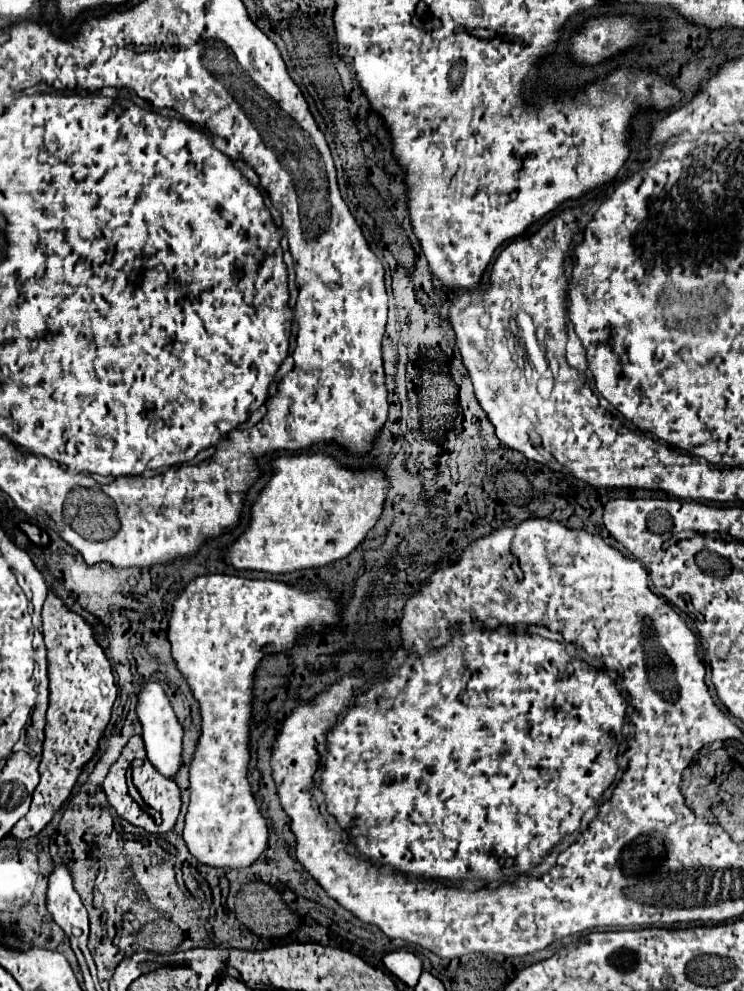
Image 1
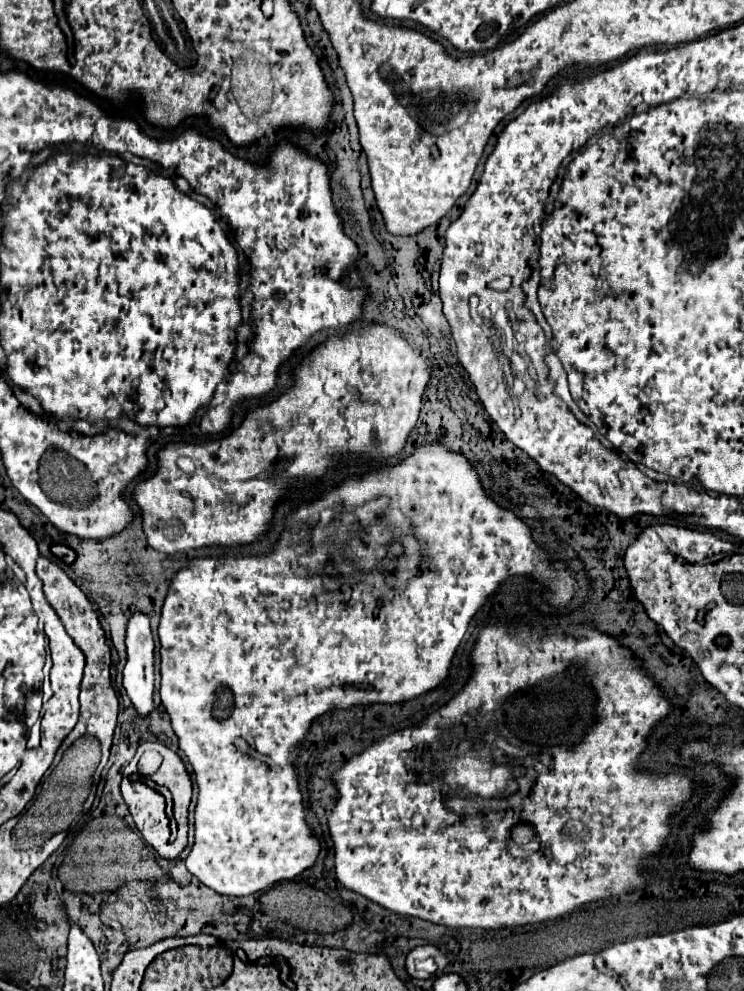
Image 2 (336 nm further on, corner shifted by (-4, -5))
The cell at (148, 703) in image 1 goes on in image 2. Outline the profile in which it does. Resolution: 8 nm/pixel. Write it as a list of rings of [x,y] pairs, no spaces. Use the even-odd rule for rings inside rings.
[[[134,611],[126,627],[128,663],[124,667],[124,689],[136,711],[146,717],[154,709],[154,639],[150,619],[142,611]]]

